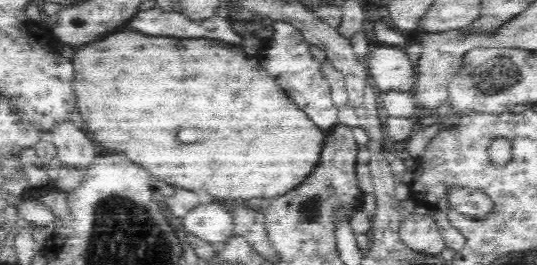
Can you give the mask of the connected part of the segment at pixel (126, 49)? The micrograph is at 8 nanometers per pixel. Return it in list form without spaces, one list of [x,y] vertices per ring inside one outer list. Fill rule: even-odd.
[[[128,25],[120,31],[114,31],[110,35],[102,35],[102,39],[96,39],[94,43],[84,45],[82,49],[74,51],[72,65],[76,69],[74,75],[74,87],[78,95],[78,109],[84,115],[84,123],[88,127],[86,133],[90,133],[90,141],[98,143],[104,149],[110,149],[114,153],[124,153],[132,163],[142,165],[148,169],[156,179],[166,181],[168,185],[180,187],[180,189],[204,189],[216,199],[252,199],[252,197],[278,197],[294,187],[300,185],[300,181],[310,175],[310,171],[318,165],[318,157],[322,153],[322,145],[326,141],[326,135],[322,135],[314,123],[298,109],[286,95],[284,91],[276,85],[276,81],[266,75],[266,71],[260,67],[260,63],[254,57],[246,57],[242,45],[228,45],[222,41],[210,41],[210,39],[170,39],[170,37],[150,37],[140,31],[132,31]],[[188,129],[200,129],[200,141],[194,143],[182,143],[178,139],[180,131]]]

